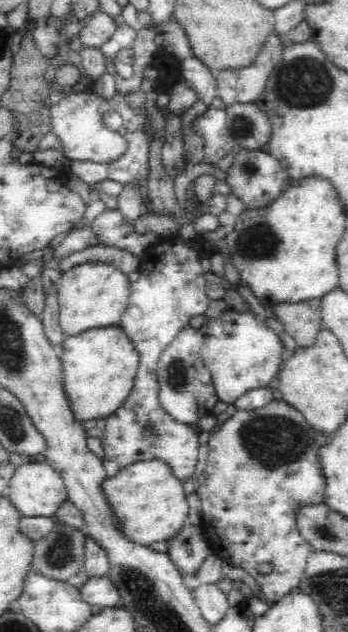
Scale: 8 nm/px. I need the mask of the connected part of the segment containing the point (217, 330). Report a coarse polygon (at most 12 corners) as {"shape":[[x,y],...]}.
{"shape":[[227,310],[201,346],[219,400],[269,387],[283,345],[265,320]]}

